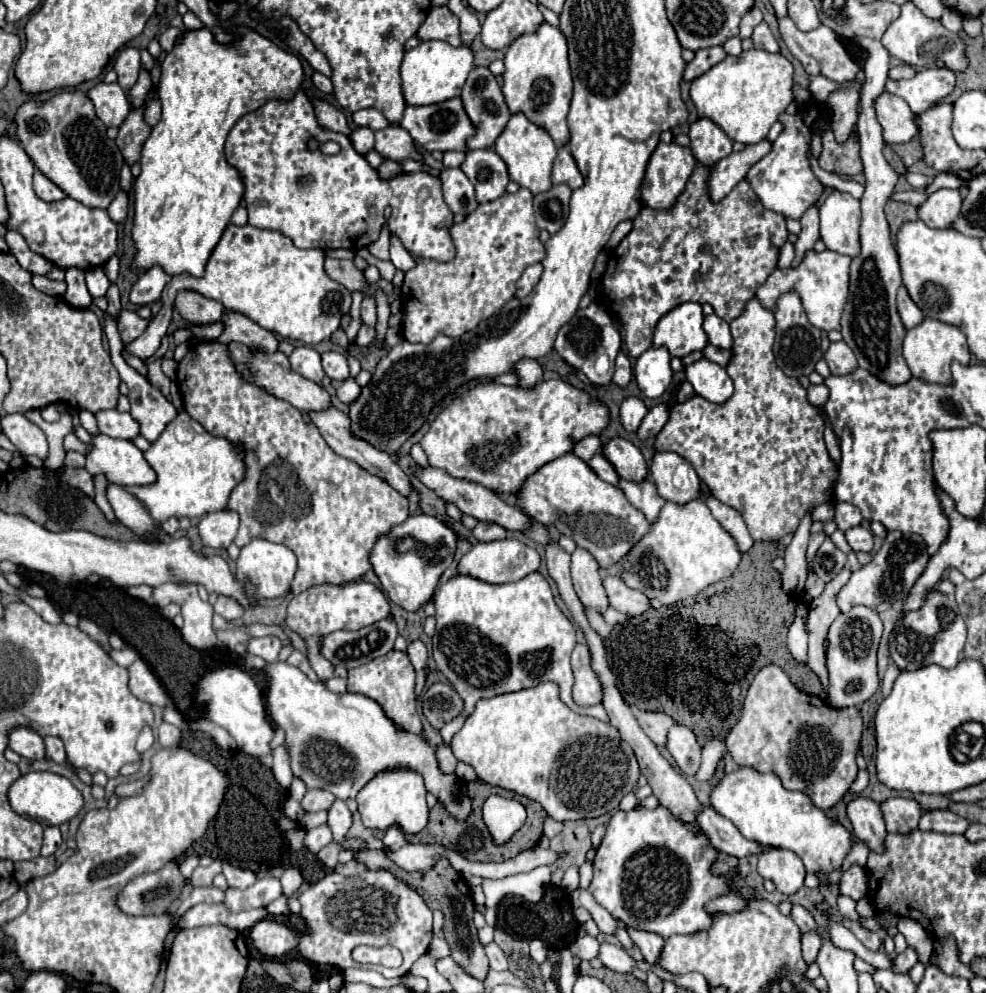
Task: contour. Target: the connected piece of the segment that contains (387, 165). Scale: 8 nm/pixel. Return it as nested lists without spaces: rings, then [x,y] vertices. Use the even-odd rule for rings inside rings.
[[[384,159],[383,163],[378,167],[378,172],[381,178],[389,180],[400,174],[403,170],[398,162],[390,159]]]

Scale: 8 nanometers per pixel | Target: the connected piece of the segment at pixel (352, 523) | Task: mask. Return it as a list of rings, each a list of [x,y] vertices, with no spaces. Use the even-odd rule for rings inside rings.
[[[196,343],[178,363],[176,383],[182,393],[184,411],[196,419],[210,435],[224,437],[244,451],[244,479],[232,489],[226,511],[236,511],[240,529],[234,543],[242,549],[254,537],[282,543],[298,557],[298,571],[292,581],[292,593],[298,595],[314,585],[344,585],[360,579],[368,569],[368,553],[376,539],[390,527],[408,519],[408,499],[396,493],[386,481],[370,475],[358,463],[336,455],[316,425],[306,423],[304,415],[284,399],[276,399],[258,385],[242,377],[222,343]]]

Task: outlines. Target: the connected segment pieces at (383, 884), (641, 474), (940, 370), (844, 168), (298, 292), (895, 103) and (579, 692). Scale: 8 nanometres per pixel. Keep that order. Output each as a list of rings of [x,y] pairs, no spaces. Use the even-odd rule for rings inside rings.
[[[366,871],[356,877],[344,877],[344,881],[338,883],[334,883],[332,877],[340,875],[330,873],[302,893],[302,917],[308,931],[304,935],[294,935],[292,947],[298,947],[300,955],[308,957],[314,963],[320,961],[336,965],[340,969],[348,969],[362,967],[350,955],[354,947],[394,945],[404,957],[398,975],[406,973],[410,965],[422,953],[426,953],[428,941],[432,939],[432,911],[426,907],[424,899],[388,871]],[[342,927],[352,929],[342,931]]]
[[[614,437],[606,443],[602,443],[602,455],[612,463],[618,477],[628,481],[642,481],[648,477],[646,461],[638,447],[634,447],[630,441]]]
[[[924,319],[922,325],[910,329],[904,339],[904,359],[916,379],[924,379],[926,383],[940,383],[948,385],[952,383],[950,375],[950,363],[958,361],[968,365],[970,363],[970,351],[966,345],[966,335],[948,323],[936,321],[936,319]]]
[[[826,131],[826,135],[822,137],[822,155],[820,155],[820,167],[836,173],[840,177],[844,175],[858,175],[864,171],[862,163],[860,163],[860,143],[858,137],[854,135],[854,131],[850,133],[850,137],[844,143],[838,143],[834,139],[832,131]]]
[[[230,223],[206,263],[204,277],[198,279],[180,273],[164,287],[160,313],[154,315],[148,329],[136,341],[126,345],[132,355],[148,359],[156,353],[172,319],[176,293],[180,291],[198,291],[208,299],[220,301],[226,309],[244,313],[264,329],[306,345],[316,345],[328,339],[340,327],[340,319],[350,311],[352,303],[350,291],[324,273],[322,249],[298,249],[280,231],[256,229],[252,225],[238,227]]]
[[[884,91],[876,99],[874,109],[884,131],[884,141],[888,145],[910,143],[912,137],[918,133],[918,127],[914,123],[914,113],[910,111],[908,103],[904,103],[904,99]]]
[[[578,643],[572,653],[572,669],[576,683],[572,687],[572,699],[580,707],[602,703],[602,683],[590,667],[590,651],[586,643]]]

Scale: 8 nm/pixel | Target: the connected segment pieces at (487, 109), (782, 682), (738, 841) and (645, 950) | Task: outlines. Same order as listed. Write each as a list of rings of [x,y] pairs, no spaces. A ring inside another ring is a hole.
[[[474,67],[466,79],[466,85],[462,89],[462,95],[460,95],[462,103],[464,103],[464,111],[468,115],[468,119],[472,121],[472,125],[476,127],[476,133],[474,133],[474,139],[468,139],[466,147],[470,151],[474,149],[490,149],[494,147],[498,135],[504,131],[508,119],[510,119],[510,111],[504,103],[504,95],[500,91],[500,85],[496,81],[496,77],[488,71],[488,67]]]
[[[766,665],[758,671],[754,681],[750,683],[748,695],[744,699],[742,717],[738,721],[738,765],[750,765],[760,773],[772,771],[774,775],[780,777],[786,789],[808,793],[818,809],[828,811],[838,801],[842,801],[850,785],[856,781],[858,775],[856,753],[860,749],[862,731],[864,725],[862,725],[860,707],[834,709],[824,699],[800,691],[780,667]],[[798,771],[812,771],[812,777],[810,775],[806,777]]]
[[[706,807],[698,815],[698,823],[702,831],[708,833],[708,839],[712,841],[712,845],[726,855],[748,857],[748,855],[760,855],[768,849],[768,845],[760,845],[756,841],[744,839],[740,831],[734,827],[734,823],[718,815],[712,807]]]
[[[616,921],[616,923],[618,923],[618,927],[622,927],[622,929],[628,931],[628,935],[630,935],[632,941],[634,941],[634,945],[642,951],[644,959],[646,959],[648,963],[654,963],[656,957],[660,955],[662,947],[664,947],[664,939],[662,939],[660,935],[656,935],[656,933],[650,933],[650,931],[636,931],[634,927],[628,927],[628,925],[620,923],[620,921]]]

